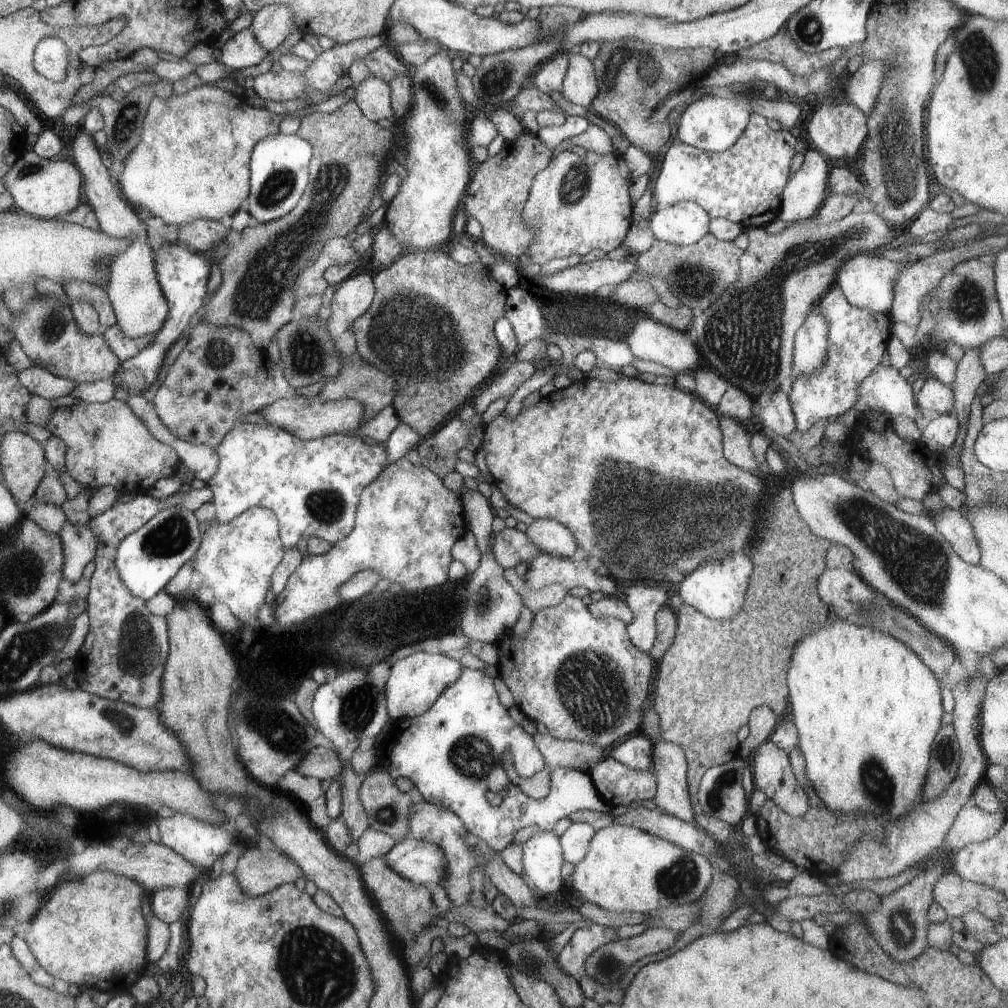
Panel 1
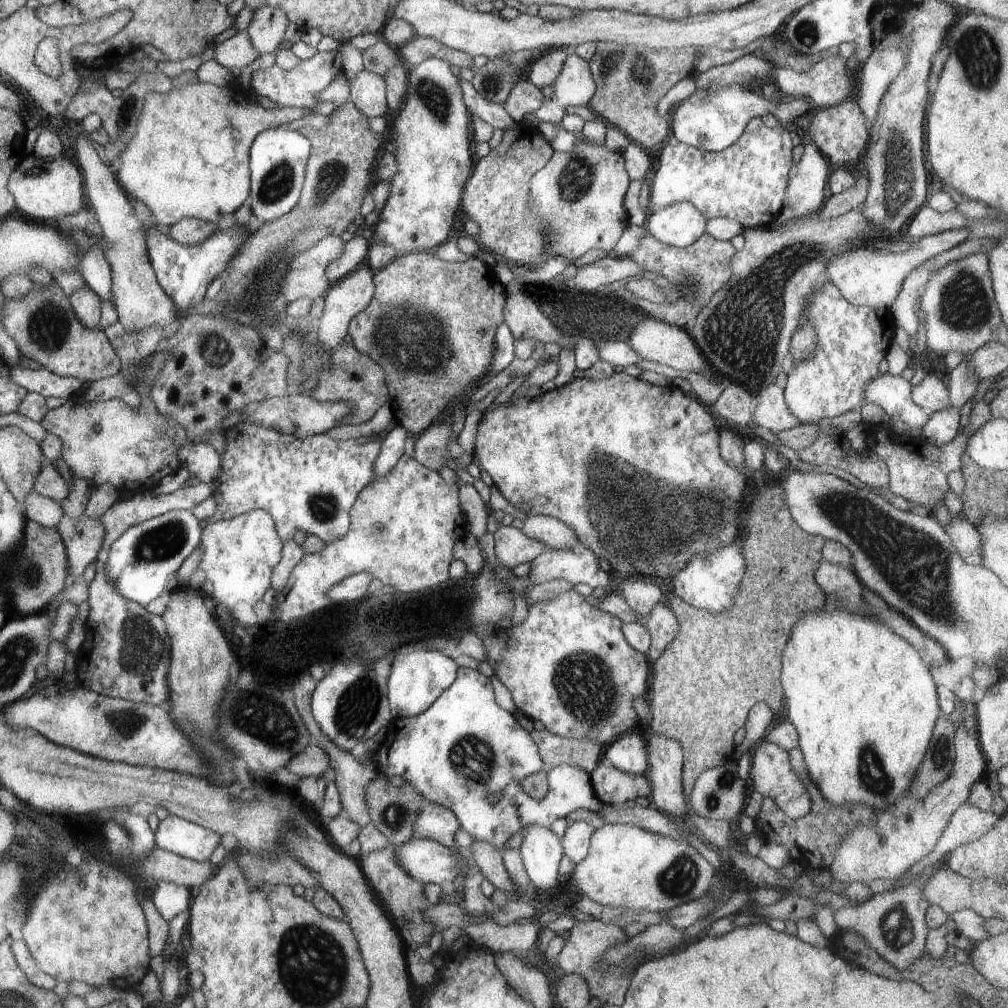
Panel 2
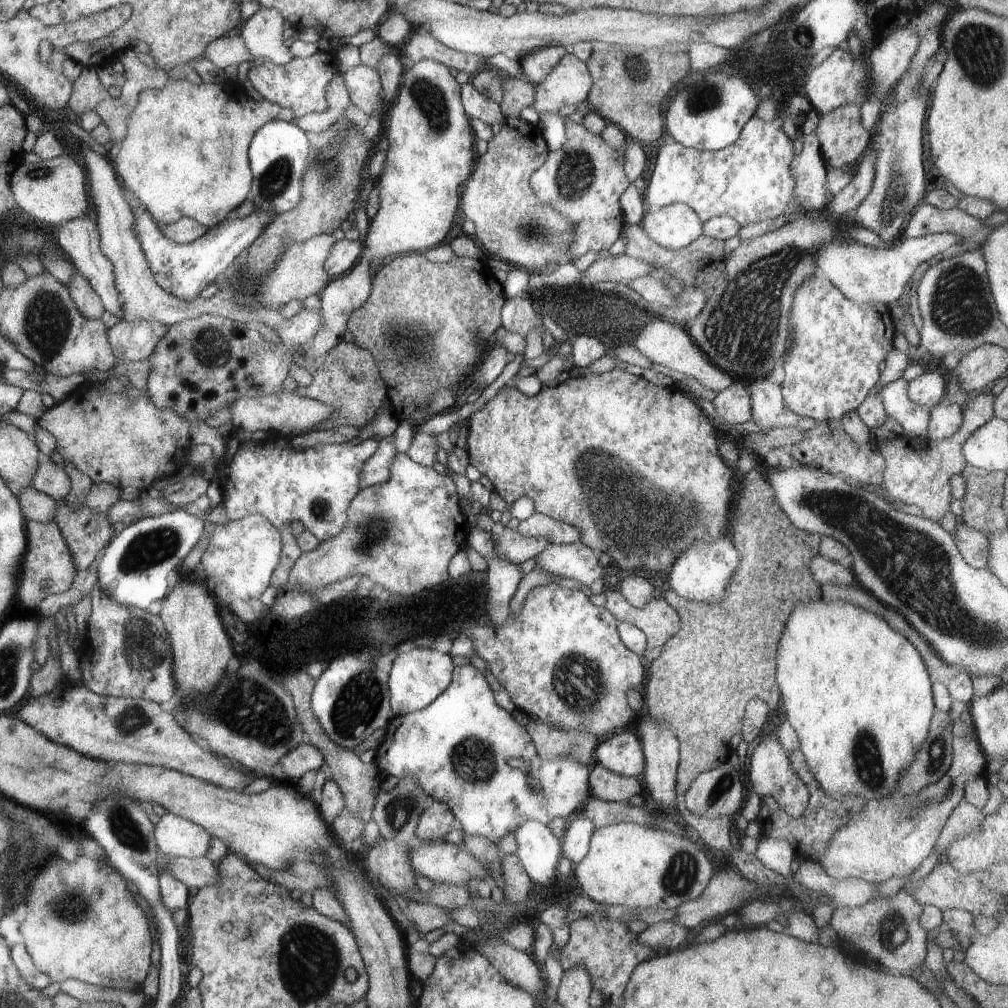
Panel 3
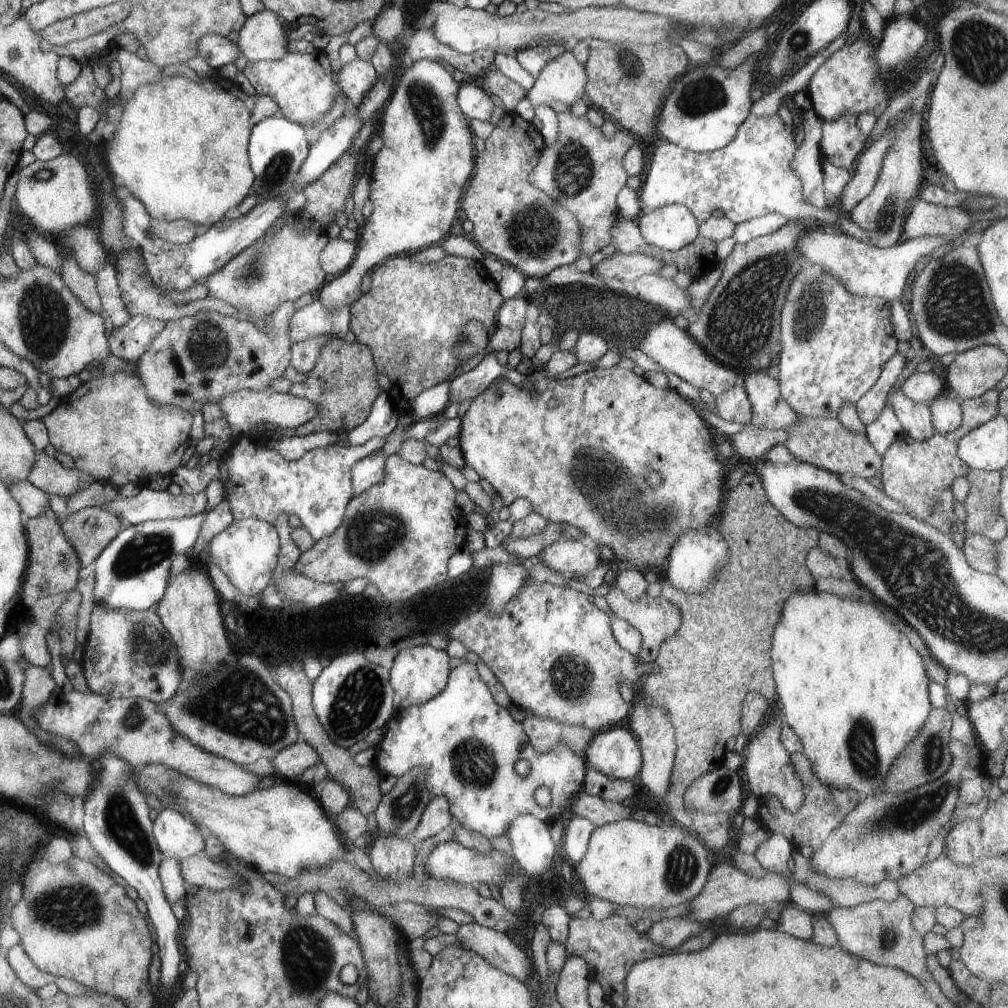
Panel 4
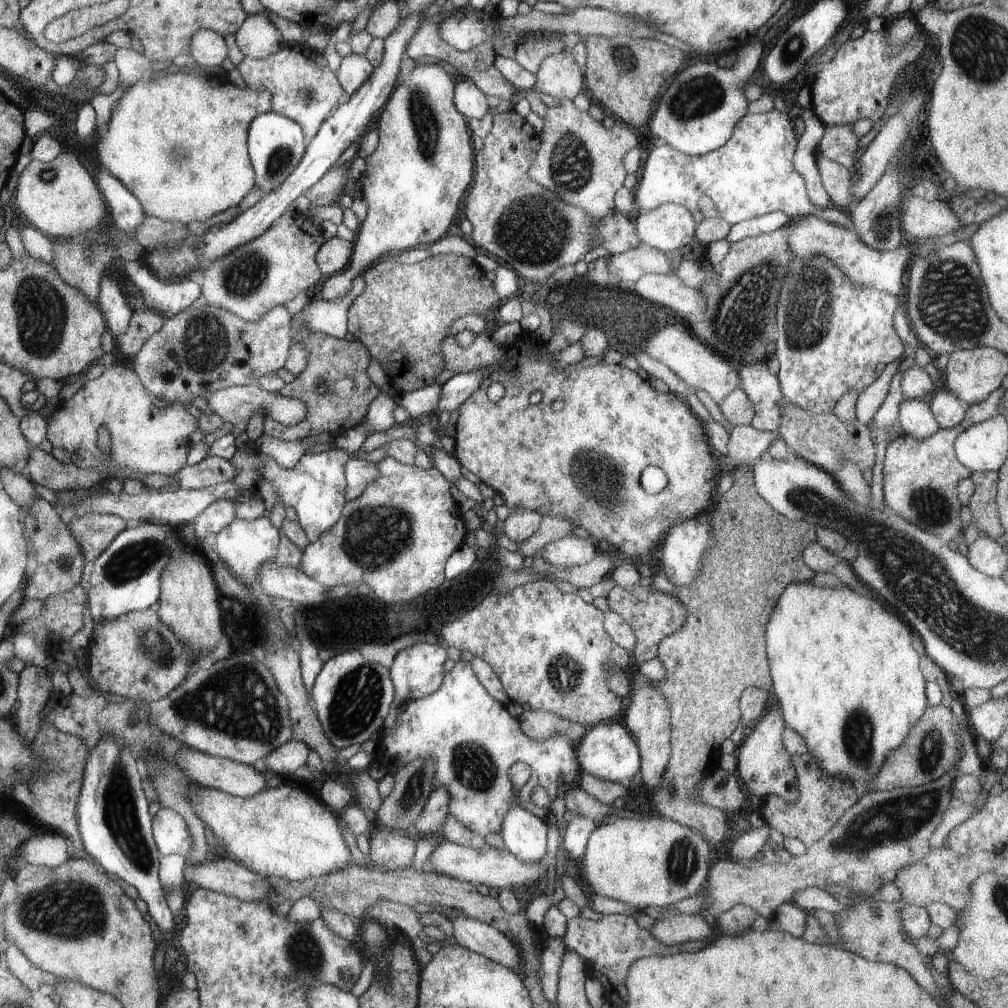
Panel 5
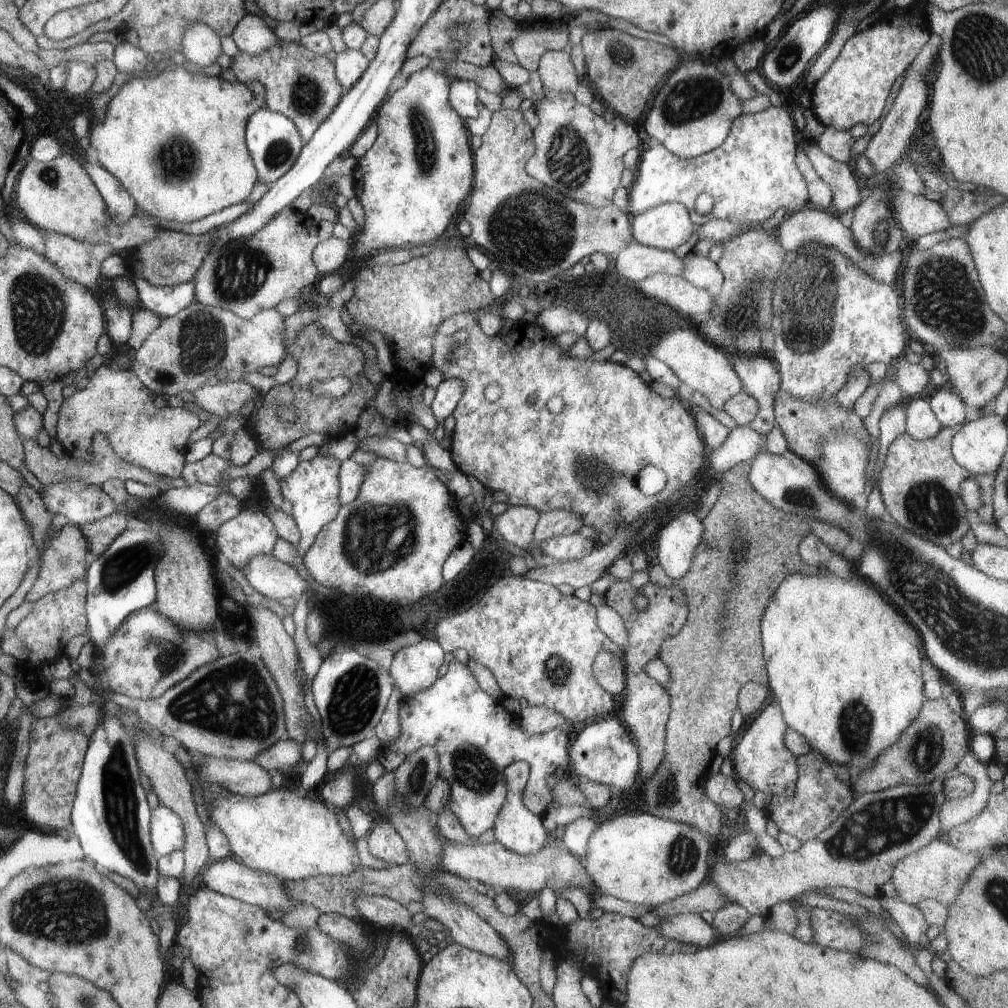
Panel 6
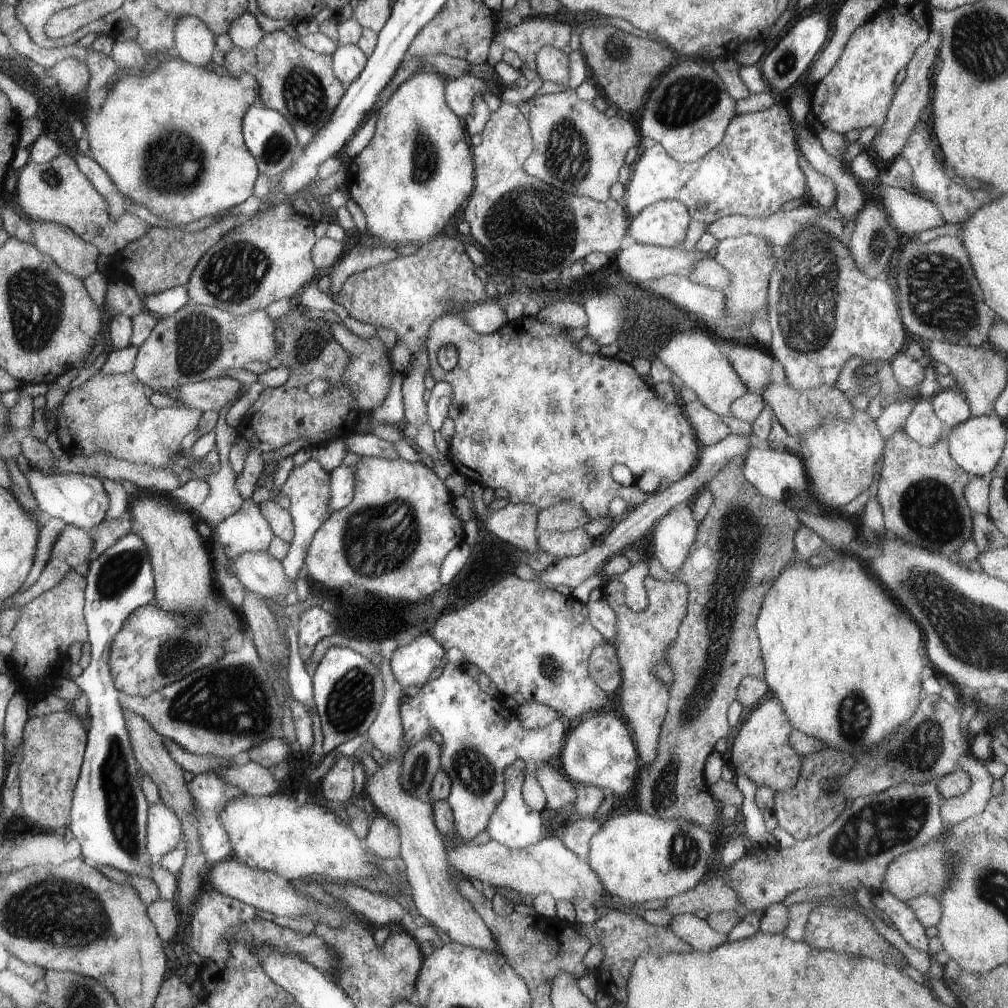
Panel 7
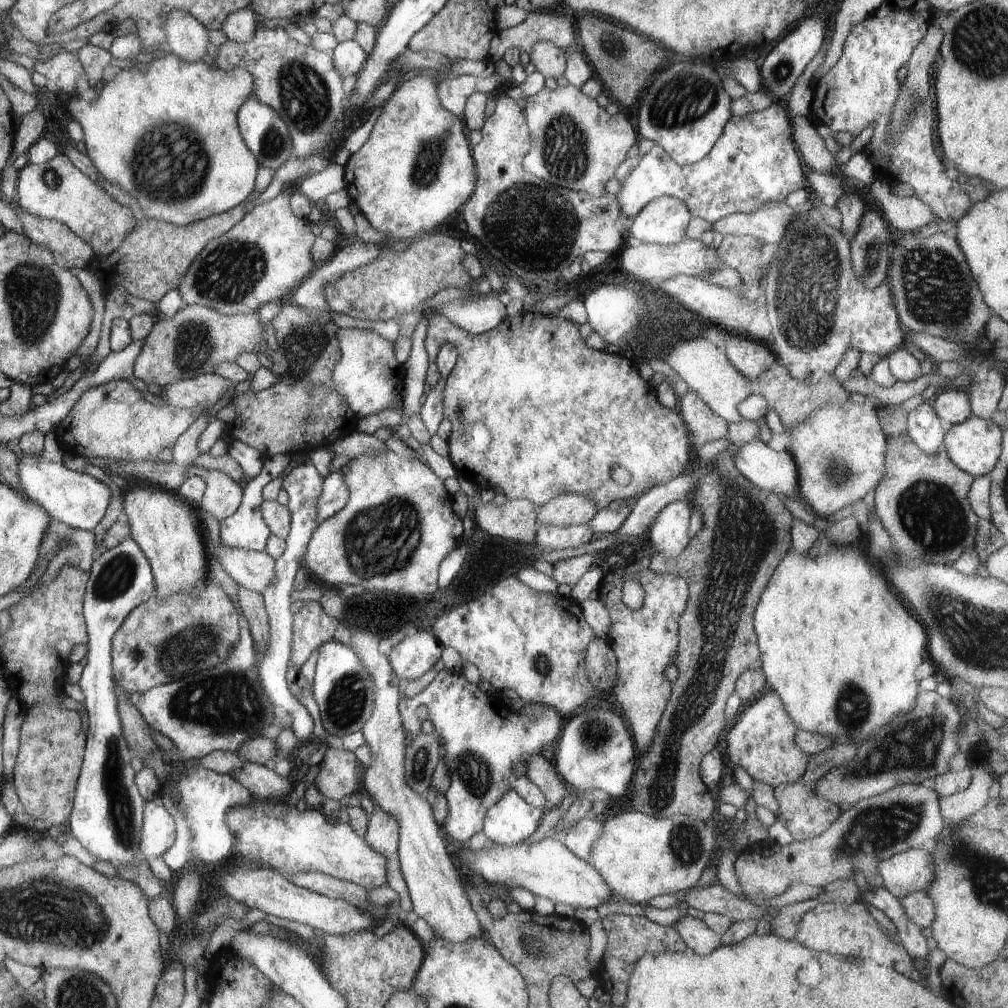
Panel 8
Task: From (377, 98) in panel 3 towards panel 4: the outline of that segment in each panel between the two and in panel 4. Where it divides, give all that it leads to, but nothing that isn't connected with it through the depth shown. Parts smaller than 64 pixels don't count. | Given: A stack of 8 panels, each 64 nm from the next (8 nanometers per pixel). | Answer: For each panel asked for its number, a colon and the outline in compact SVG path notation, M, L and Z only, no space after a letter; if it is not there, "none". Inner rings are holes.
4: M359 58L339 70L339 86L343 88L347 102L351 102L355 108L363 102L365 94L377 84L377 80L379 78L377 78L377 72L371 66L371 62L367 64Z

